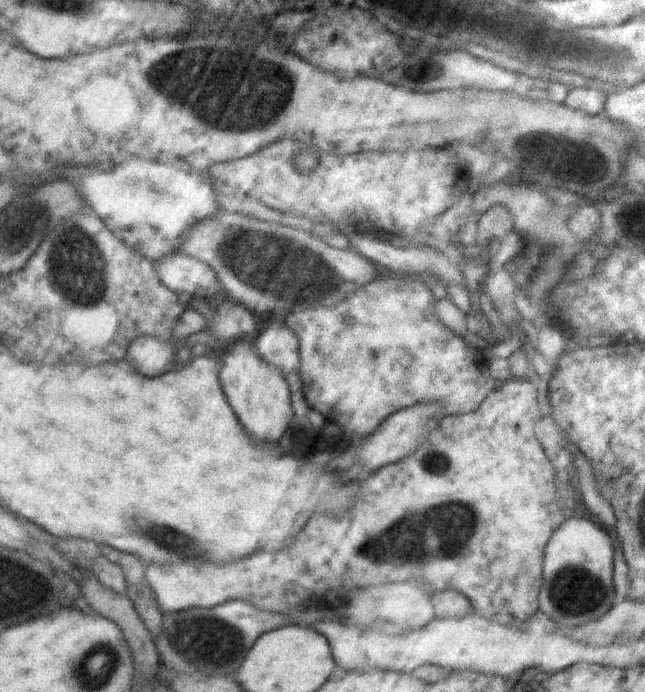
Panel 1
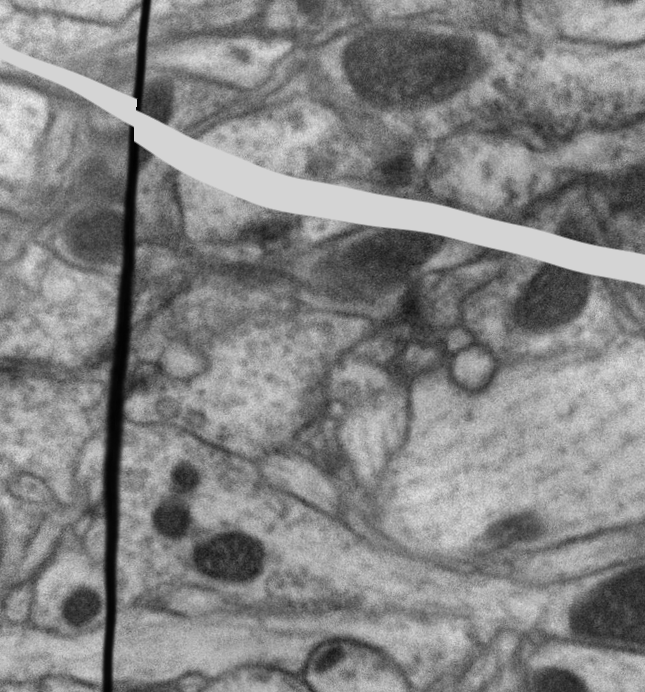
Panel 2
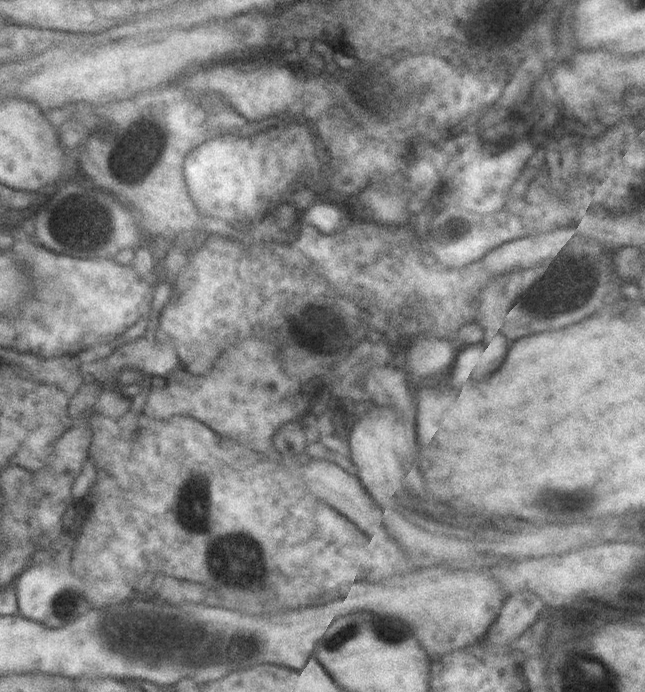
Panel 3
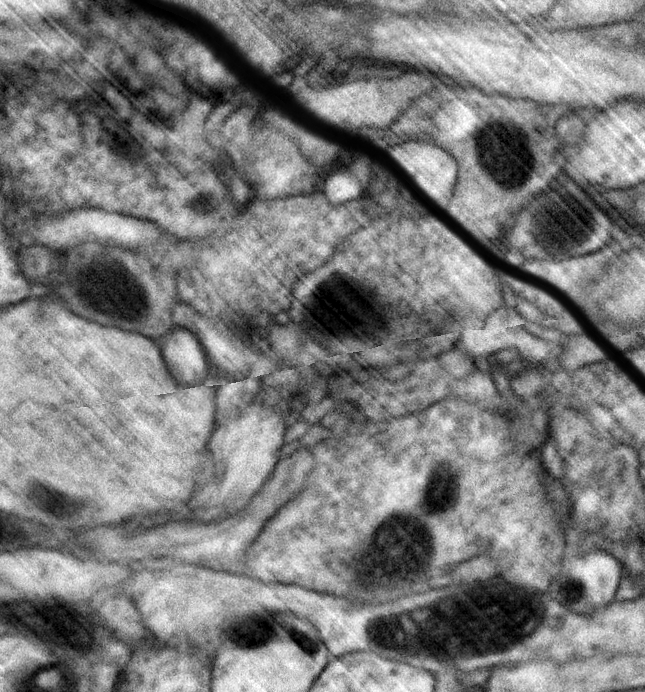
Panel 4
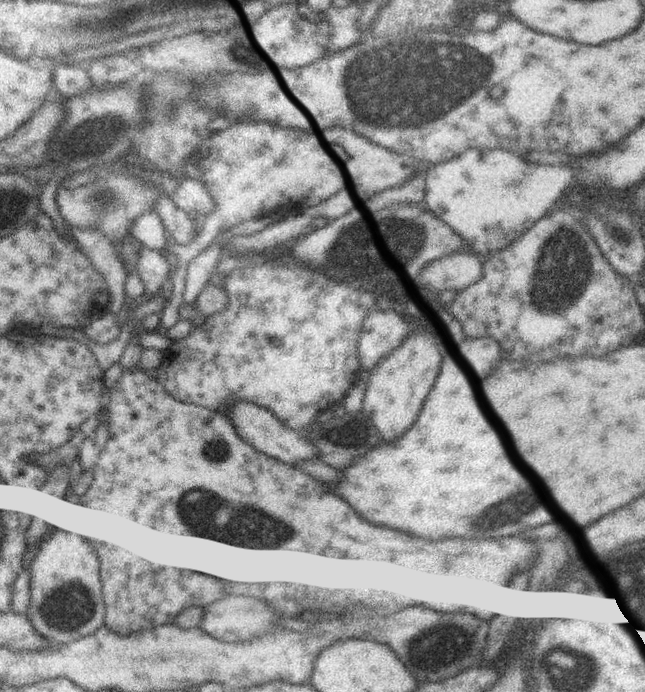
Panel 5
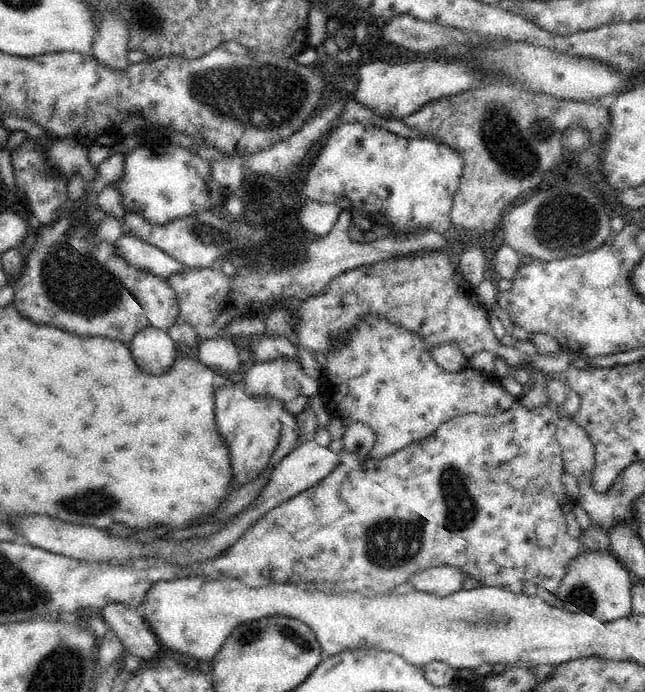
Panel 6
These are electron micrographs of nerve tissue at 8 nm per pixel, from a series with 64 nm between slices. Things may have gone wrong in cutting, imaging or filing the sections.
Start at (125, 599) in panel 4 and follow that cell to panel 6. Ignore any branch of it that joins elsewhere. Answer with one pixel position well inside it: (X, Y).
(137, 639)

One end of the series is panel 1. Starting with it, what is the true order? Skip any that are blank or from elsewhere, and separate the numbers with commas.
1, 5, 2, 6, 3, 4

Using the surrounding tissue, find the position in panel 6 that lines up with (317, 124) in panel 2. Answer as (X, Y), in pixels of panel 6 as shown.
(335, 151)

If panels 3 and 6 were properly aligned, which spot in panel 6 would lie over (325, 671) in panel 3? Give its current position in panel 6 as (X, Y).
(314, 673)

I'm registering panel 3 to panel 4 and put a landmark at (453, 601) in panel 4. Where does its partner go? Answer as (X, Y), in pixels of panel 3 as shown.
(180, 615)

